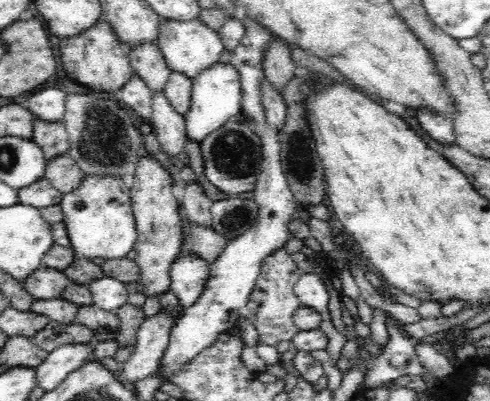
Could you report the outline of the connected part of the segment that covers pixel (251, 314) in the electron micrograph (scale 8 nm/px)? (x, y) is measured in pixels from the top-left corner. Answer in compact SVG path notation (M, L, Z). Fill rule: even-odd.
M284 248L273 250L267 254L260 263L259 276L251 291L245 317L255 326L258 340L262 344L275 346L283 340L290 340L299 332L293 322L293 314L302 305L294 291L295 283L299 280L302 272L296 266L293 255L287 253Z

